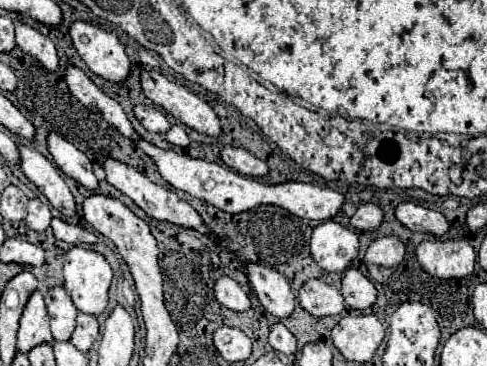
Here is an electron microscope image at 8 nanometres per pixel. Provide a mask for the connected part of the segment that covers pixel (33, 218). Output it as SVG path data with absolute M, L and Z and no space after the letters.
M31 199L27 203L25 223L33 231L45 231L49 227L49 223L51 223L51 211L49 211L49 207L43 201L39 201L39 199Z

